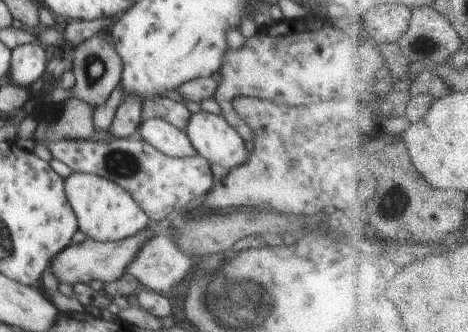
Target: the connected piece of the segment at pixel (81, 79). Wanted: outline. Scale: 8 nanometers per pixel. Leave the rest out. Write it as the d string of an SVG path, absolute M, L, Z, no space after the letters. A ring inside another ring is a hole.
M98 33L82 42L74 52L76 54L74 54L73 73L76 83L69 94L97 108L106 103L112 90L118 86L123 71L122 59L116 54L113 45L110 45L106 39L102 38L102 34Z

